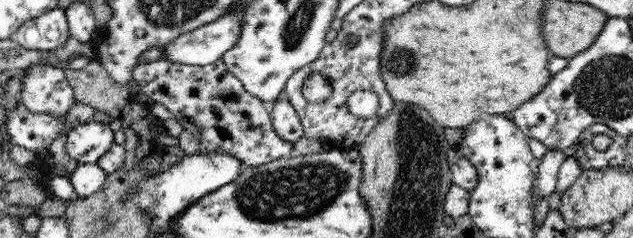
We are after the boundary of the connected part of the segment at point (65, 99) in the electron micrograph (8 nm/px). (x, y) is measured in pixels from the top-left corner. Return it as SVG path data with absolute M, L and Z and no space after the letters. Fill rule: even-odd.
M35 64L24 70L22 77L22 91L20 91L21 103L32 113L47 113L52 118L58 118L66 122L70 107L76 102L74 99L74 90L68 84L64 66L54 68L50 65Z

